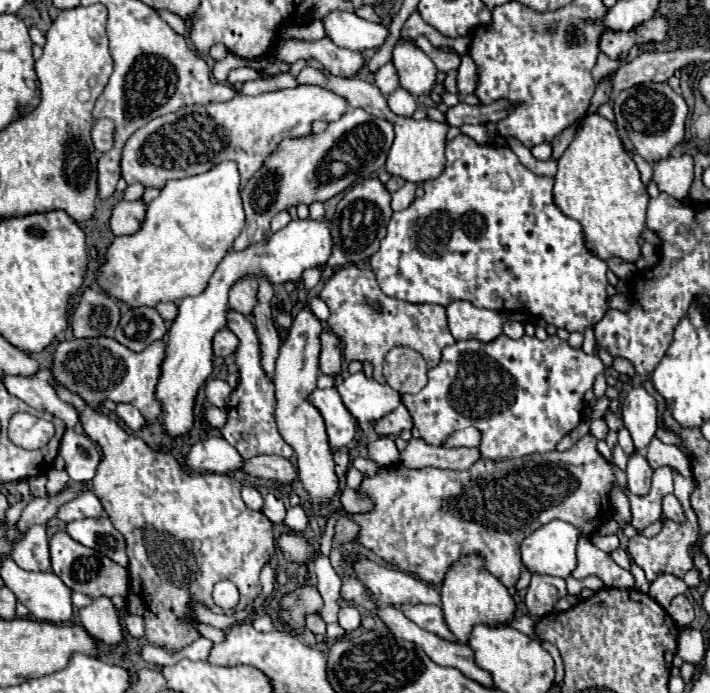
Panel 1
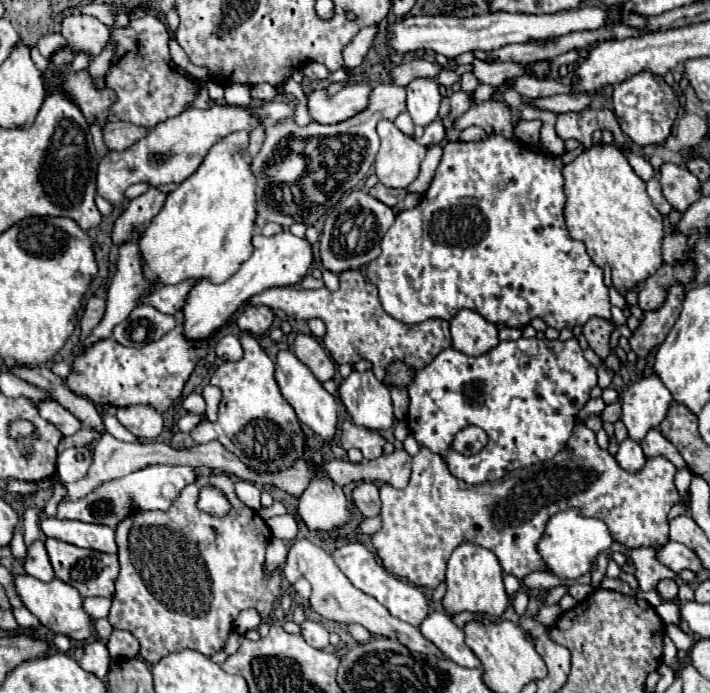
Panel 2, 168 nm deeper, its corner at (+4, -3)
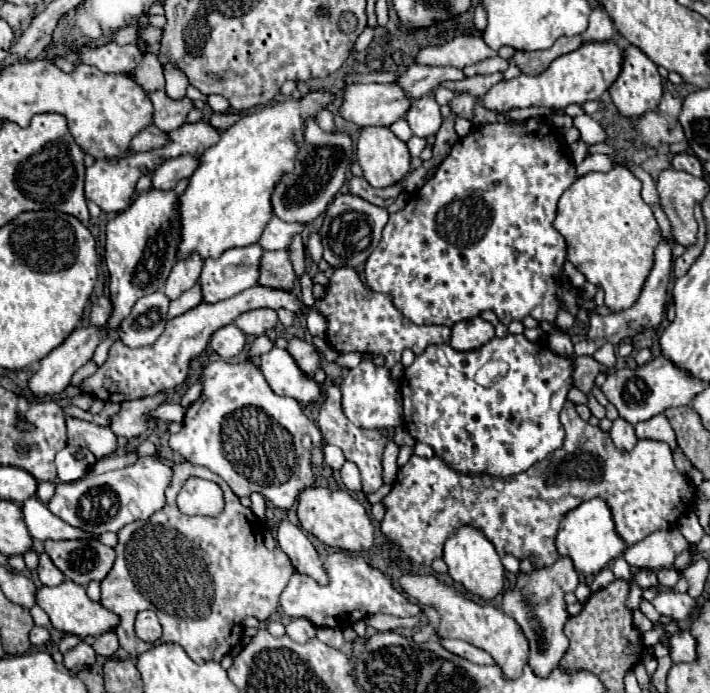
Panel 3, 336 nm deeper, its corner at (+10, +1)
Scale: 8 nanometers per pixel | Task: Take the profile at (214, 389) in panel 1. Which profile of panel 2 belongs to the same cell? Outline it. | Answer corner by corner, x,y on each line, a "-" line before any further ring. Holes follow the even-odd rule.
192,392
190,396
186,396
186,398
184,398
184,402
182,402
182,408
184,408
186,412
202,414
202,412
204,412
204,398
202,398
202,394

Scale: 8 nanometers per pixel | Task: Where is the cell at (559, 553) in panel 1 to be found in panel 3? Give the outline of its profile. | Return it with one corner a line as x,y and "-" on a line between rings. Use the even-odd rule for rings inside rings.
592,498
578,508
570,510
564,520
560,522
560,530
556,536
556,548
560,556
570,556
574,562
574,568
584,574
596,574
600,572
610,560
618,558
628,546
618,536
612,520
612,512
608,504
602,498

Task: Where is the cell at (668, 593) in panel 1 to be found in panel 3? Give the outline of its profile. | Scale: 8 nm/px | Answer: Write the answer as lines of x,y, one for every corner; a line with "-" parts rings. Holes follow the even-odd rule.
676,568
658,570
658,582
662,588
674,588
674,584
678,582
678,570

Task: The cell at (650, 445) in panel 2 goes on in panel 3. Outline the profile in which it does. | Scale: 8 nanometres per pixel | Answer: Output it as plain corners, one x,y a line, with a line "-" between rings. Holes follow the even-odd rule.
658,414
646,422
638,422
634,428
636,428
638,438
650,438
650,440
666,442
666,444
670,444
672,450
676,450
676,446
678,446
674,430
672,430
672,426
664,414

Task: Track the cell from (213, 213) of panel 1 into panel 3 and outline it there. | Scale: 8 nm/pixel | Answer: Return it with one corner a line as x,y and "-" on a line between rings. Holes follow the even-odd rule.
310,90
298,100
286,100
248,112
222,132
220,142
202,154
200,168
192,174
180,198
182,242
178,246
178,258
186,258
194,250
204,260
218,258
228,248
258,242
274,216
270,204
274,184
294,170
298,146
304,142
306,120
316,120
316,114
334,104
334,100
336,96
328,90

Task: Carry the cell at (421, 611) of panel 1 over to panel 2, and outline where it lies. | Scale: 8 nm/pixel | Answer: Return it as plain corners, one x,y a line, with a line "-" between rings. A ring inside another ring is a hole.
432,612
418,626
422,636
442,650
446,658
466,668
480,668
480,660
464,642
464,630
458,628
448,614

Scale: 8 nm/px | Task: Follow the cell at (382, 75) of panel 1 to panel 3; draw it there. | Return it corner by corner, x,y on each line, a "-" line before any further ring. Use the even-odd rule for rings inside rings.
460,34
444,46
420,50
420,54
416,56
416,62
430,64
430,66
466,68
470,64
476,64
476,62
492,58
492,56
496,56
496,50
492,50
480,36

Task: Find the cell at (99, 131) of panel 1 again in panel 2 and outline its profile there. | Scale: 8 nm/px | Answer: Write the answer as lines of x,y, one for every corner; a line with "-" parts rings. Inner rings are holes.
112,118
104,124
102,134
104,134
104,144
108,150
124,150
130,144
134,144
138,138
142,138
146,134
146,128
138,128
130,122

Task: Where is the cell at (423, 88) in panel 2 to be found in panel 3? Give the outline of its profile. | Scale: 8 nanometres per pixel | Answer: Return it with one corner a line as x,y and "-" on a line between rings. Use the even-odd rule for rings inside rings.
422,96
414,100
408,116
406,116
412,134
418,138
430,138
434,136
440,126
442,126
442,116
440,116
440,106
432,96

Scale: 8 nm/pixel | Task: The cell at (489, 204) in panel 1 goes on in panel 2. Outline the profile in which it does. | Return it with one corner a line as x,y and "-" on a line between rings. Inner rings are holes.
488,136
486,140
480,142
446,142
444,144
444,154
442,160
436,168
434,180
430,188
424,192
420,204
416,208
404,210
396,216
396,222
388,228
388,232
382,238
382,252
372,264
368,264
368,280
376,284
382,308
394,316
396,320
402,320
406,324
418,324
428,318
442,318
450,320
458,310
462,308
472,308
478,310
486,320
494,324
506,324
512,328
526,326
532,318
542,318
548,326
562,330
562,328
574,328
574,326
584,326
590,318
606,318
610,320
610,298
608,298
608,286
602,280
602,268
598,268
590,256
586,254
584,242
574,240
568,236
568,228
564,222
564,178
562,178
562,166
556,156
550,154
534,154
528,146
516,144
506,140
504,136

